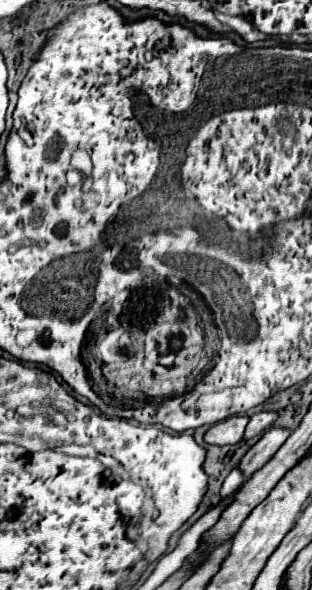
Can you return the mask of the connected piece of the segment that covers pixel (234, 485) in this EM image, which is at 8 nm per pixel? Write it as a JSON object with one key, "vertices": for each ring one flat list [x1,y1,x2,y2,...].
{"vertices":[[234,467,234,469,232,469,232,473,228,475,228,479,226,479,226,481,224,481,224,485,222,485,222,491,220,491,222,499,226,499,228,495,236,493,236,491,242,487,242,483,244,483,244,477,242,477,240,469,238,469,238,467]]}

